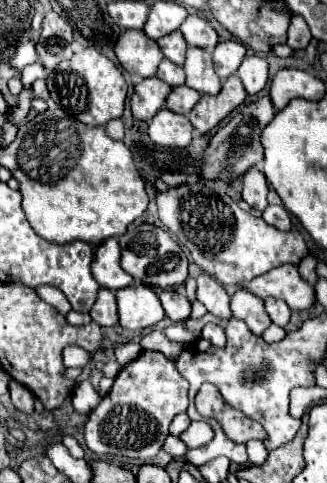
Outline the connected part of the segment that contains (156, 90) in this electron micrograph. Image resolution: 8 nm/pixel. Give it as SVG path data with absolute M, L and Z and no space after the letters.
M158 77L140 81L134 87L134 95L130 99L132 115L140 121L150 121L160 111L160 107L164 105L170 91L172 91L172 87L164 81L160 81Z

